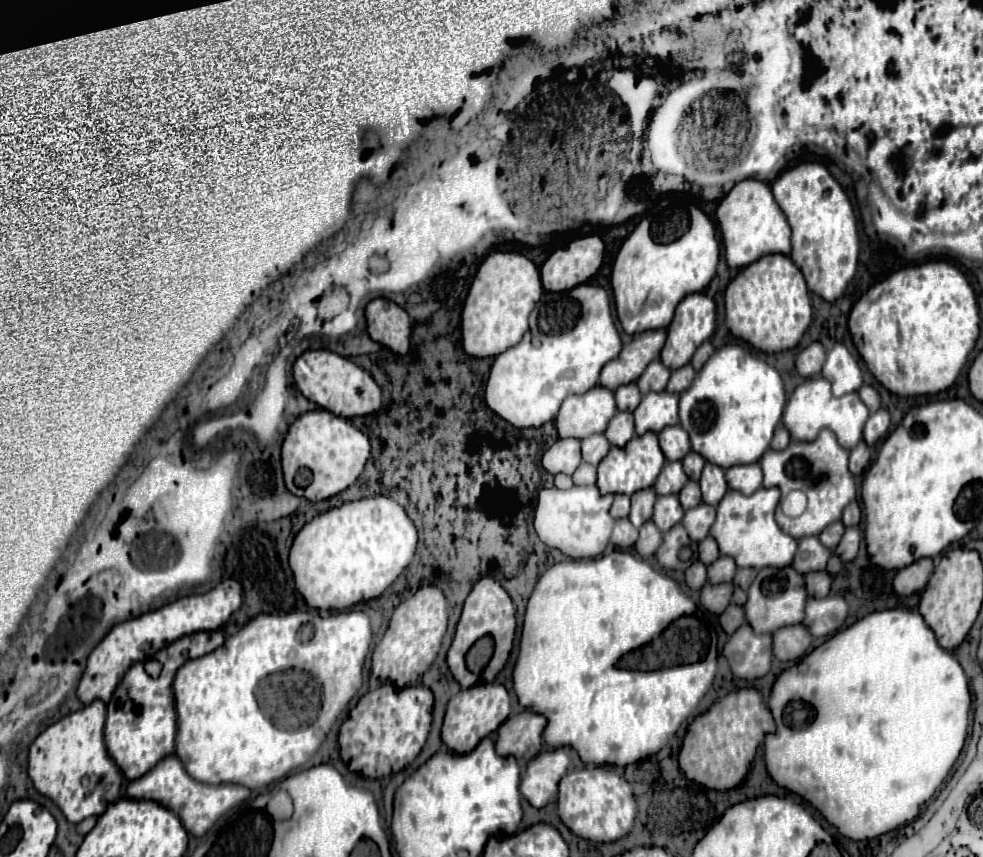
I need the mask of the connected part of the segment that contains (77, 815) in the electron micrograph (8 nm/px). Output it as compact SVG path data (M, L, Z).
M93 701L91 705L47 727L29 747L27 771L35 789L53 799L71 823L79 823L91 815L99 817L121 795L125 777L105 747L105 713L105 703Z

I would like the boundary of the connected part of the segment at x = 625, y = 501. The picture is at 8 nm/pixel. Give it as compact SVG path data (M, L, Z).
M615 495L613 507L611 507L611 515L615 519L621 519L621 517L629 515L629 495Z

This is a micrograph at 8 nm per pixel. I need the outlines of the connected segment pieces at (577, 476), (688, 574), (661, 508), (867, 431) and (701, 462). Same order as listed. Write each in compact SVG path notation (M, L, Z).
M581 463L577 467L577 471L573 473L573 483L575 485L595 485L595 477L597 475L597 467L589 465L589 463Z
M695 561L687 571L685 571L685 583L691 589L701 589L707 583L707 567L701 561Z
M657 497L653 507L653 523L659 527L661 533L667 533L675 523L683 519L683 507L679 503L679 497Z
M879 409L877 413L869 415L867 423L865 423L865 429L863 429L863 439L867 445L875 445L877 439L885 437L887 431L889 431L889 413L885 409Z
M689 451L689 453L685 455L685 459L683 459L683 469L685 469L685 473L687 473L687 477L689 477L691 481L699 481L703 467L705 467L705 459L703 459L699 453Z

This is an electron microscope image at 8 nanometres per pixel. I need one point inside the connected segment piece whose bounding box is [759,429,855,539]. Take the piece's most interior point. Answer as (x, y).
(819, 468)

